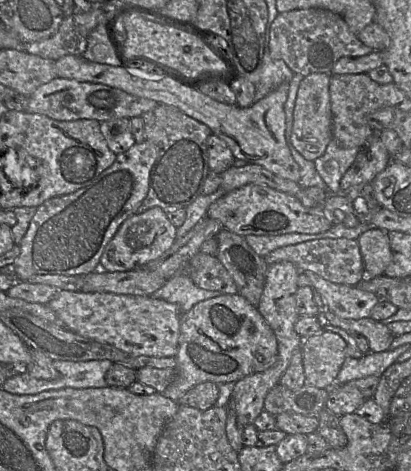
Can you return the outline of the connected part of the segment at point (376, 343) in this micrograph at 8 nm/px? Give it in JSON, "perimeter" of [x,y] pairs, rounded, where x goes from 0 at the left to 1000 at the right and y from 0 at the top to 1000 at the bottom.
{"perimeter":[[[783,654],[776,667],[788,688],[803,688],[844,705],[869,705],[883,711],[898,728],[905,747],[929,747],[949,741],[961,711],[925,682],[900,673],[873,679],[835,677]]]}

